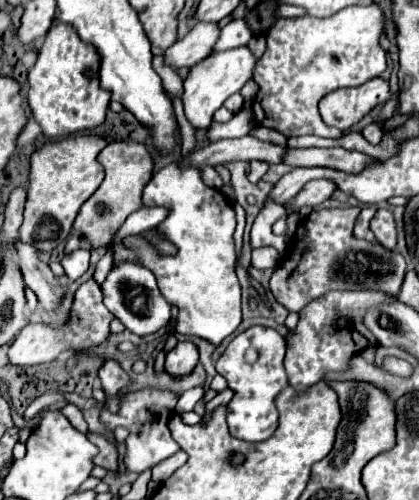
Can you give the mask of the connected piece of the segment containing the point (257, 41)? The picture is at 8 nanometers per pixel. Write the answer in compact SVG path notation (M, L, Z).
M254 36L247 46L253 51L256 59L259 59L266 50L266 38L264 36Z

